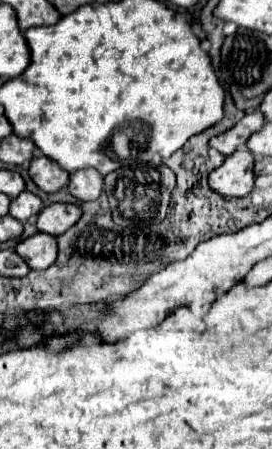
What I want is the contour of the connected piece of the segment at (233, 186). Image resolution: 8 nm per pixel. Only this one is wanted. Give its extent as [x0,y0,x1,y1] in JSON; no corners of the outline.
[209,149,255,197]

